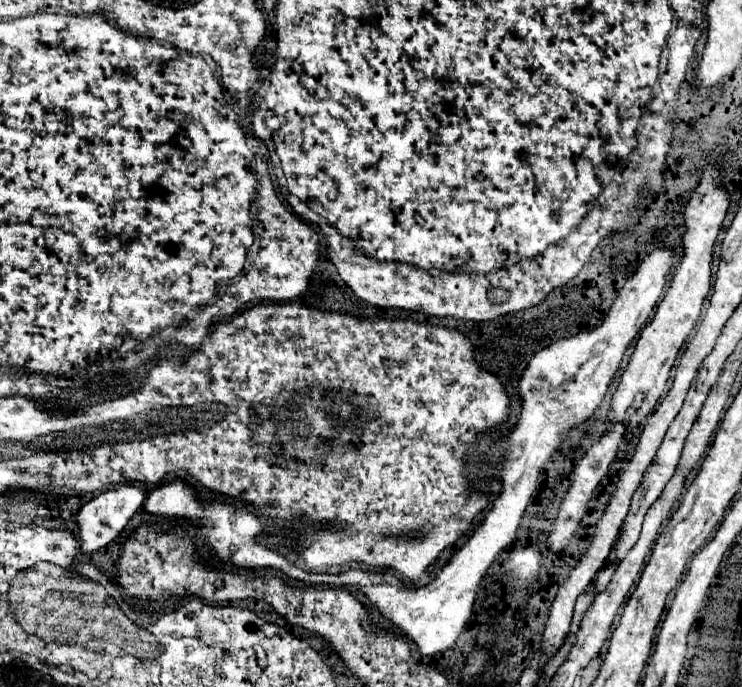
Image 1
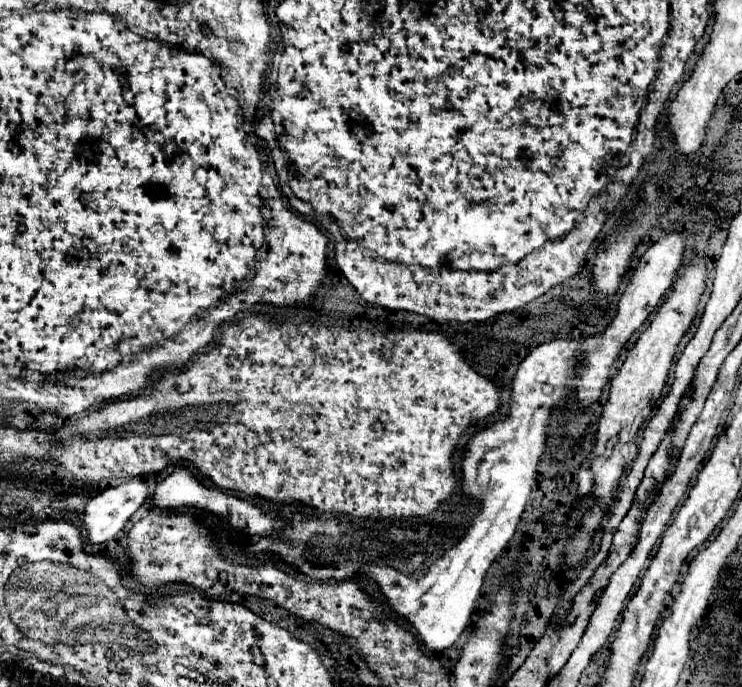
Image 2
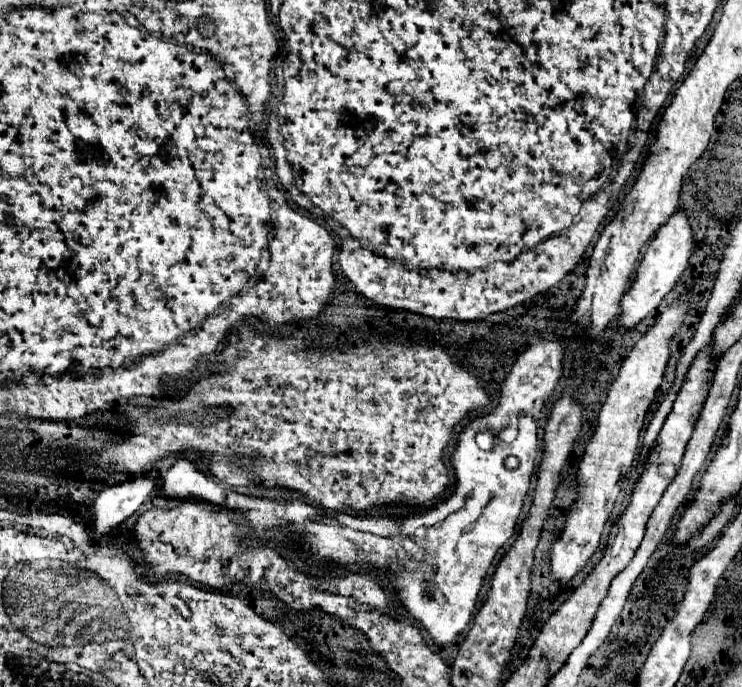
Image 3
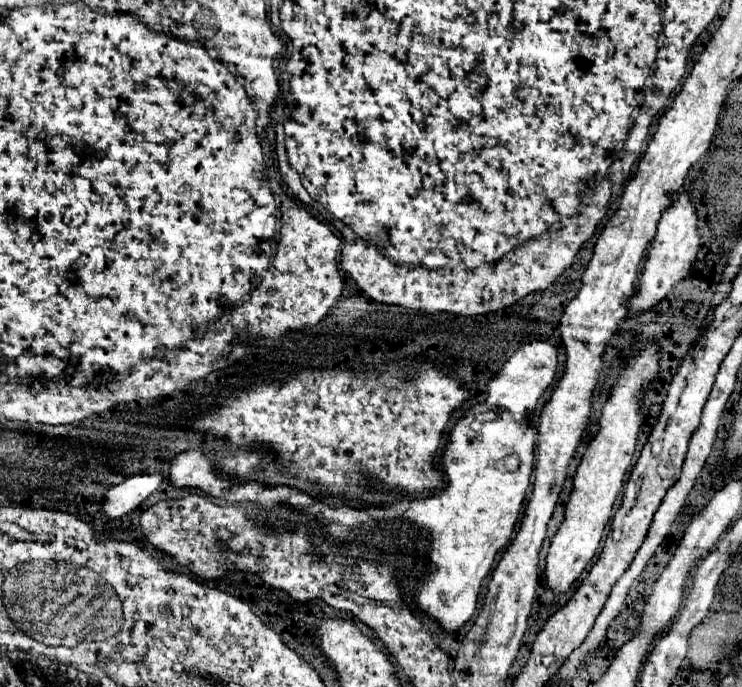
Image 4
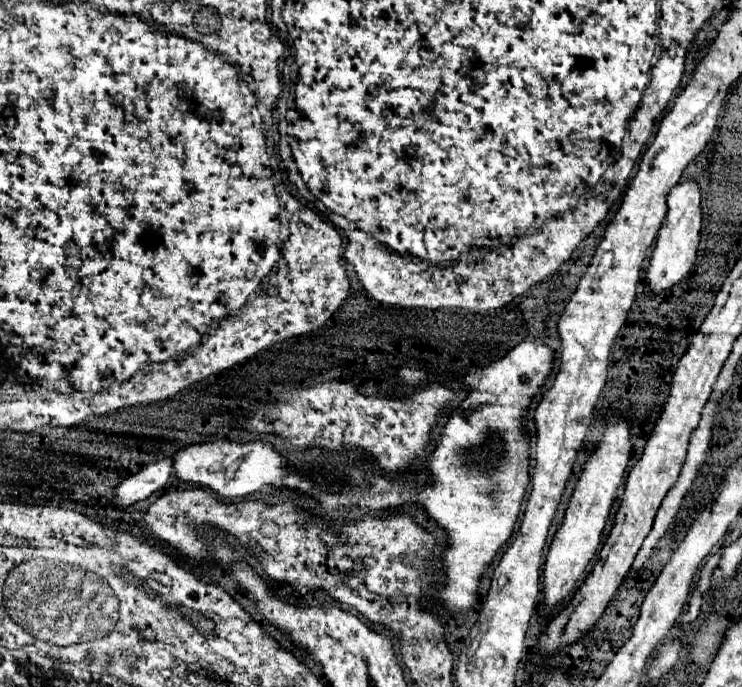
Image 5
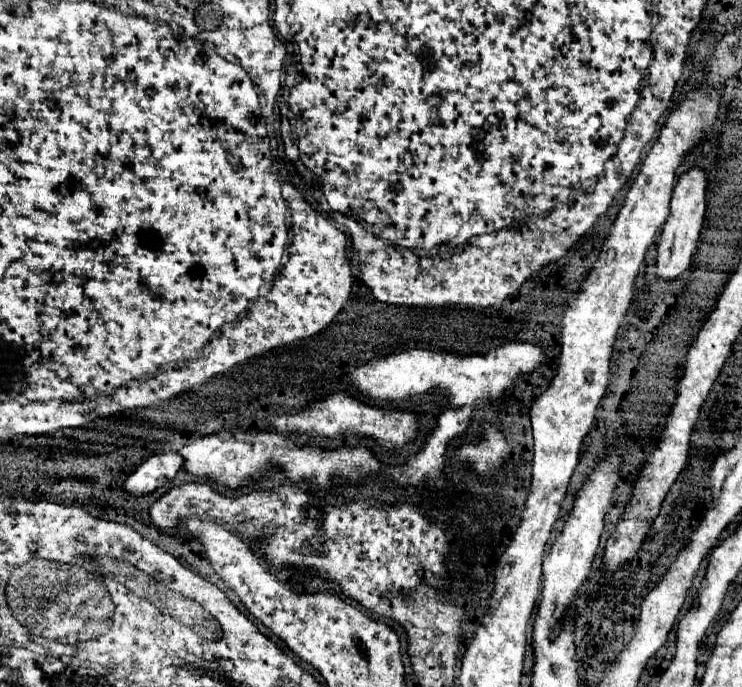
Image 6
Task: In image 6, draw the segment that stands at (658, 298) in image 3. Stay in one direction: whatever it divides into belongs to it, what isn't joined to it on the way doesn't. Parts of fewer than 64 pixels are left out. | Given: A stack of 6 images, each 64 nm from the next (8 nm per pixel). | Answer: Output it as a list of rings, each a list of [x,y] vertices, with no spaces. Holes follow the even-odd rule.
[[[700,166],[690,168],[684,176],[680,176],[678,184],[672,192],[670,202],[670,216],[664,222],[662,236],[658,242],[658,258],[656,258],[656,274],[664,280],[672,280],[680,276],[692,262],[706,214],[706,190],[708,190],[708,174]]]

